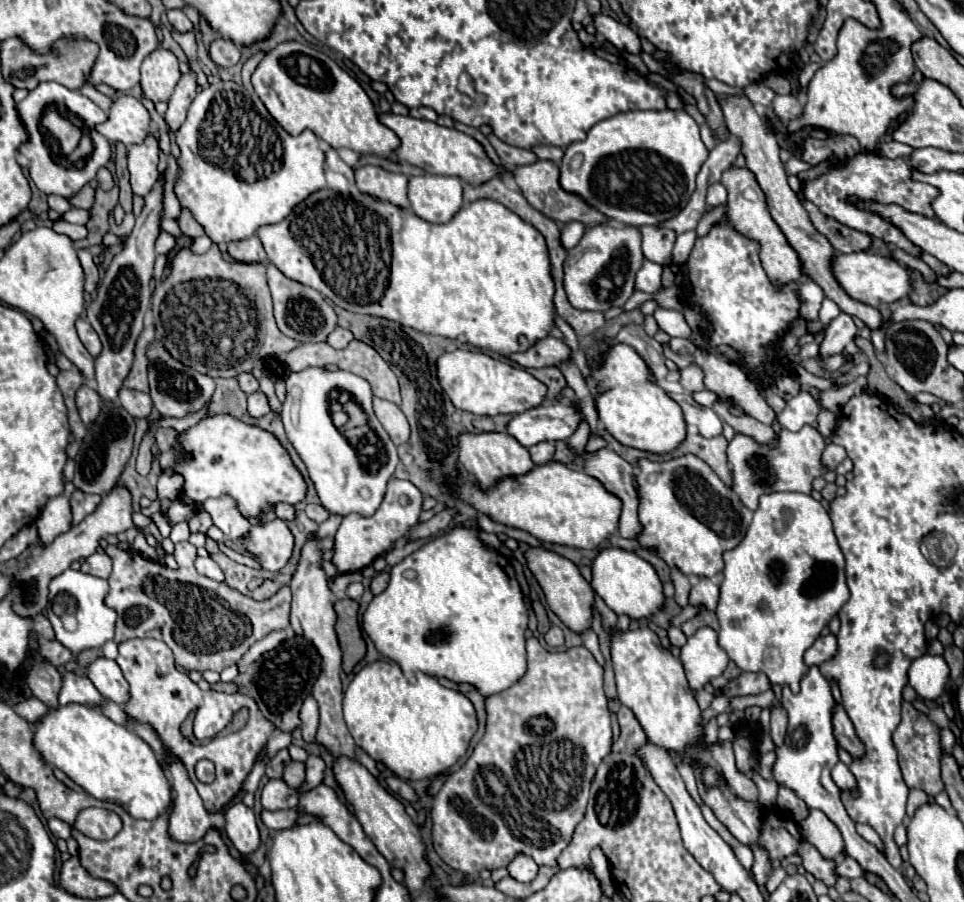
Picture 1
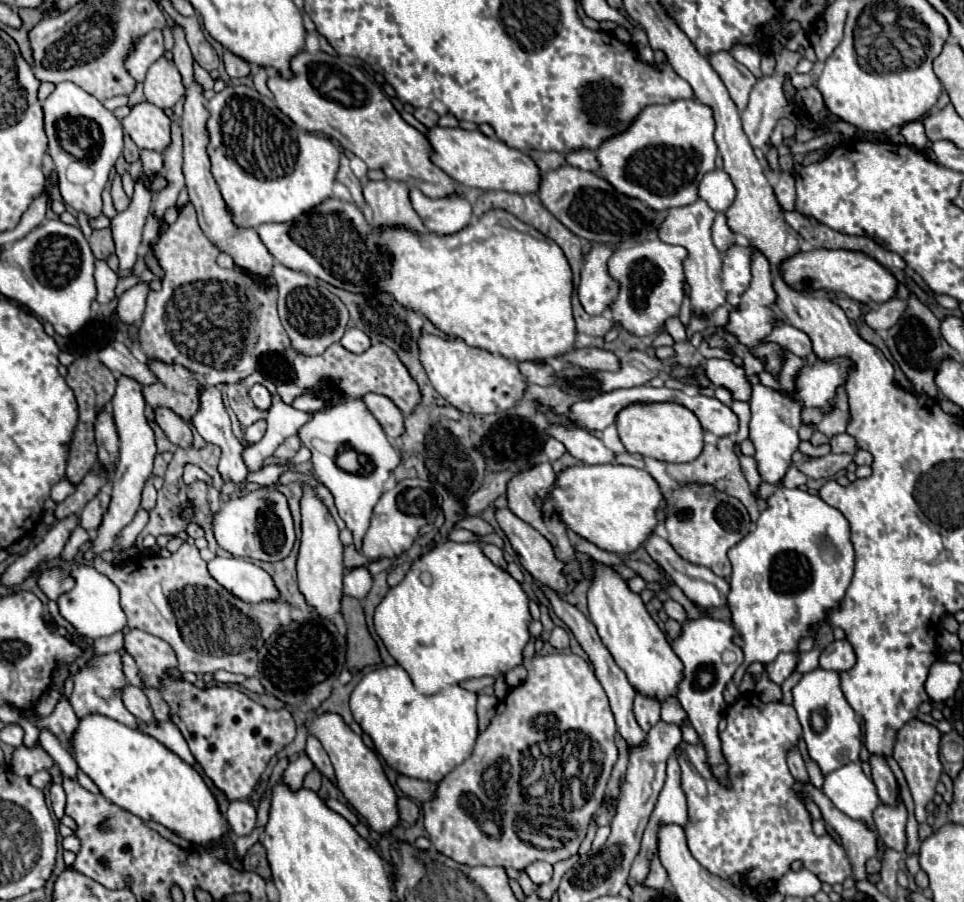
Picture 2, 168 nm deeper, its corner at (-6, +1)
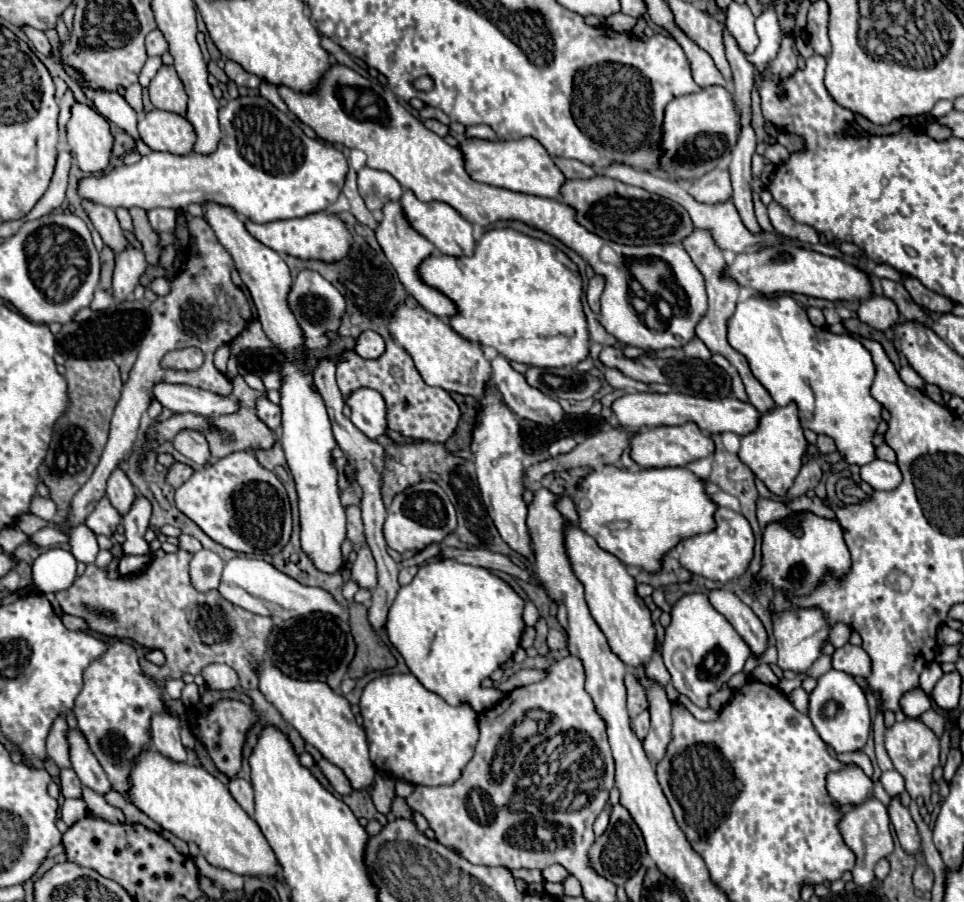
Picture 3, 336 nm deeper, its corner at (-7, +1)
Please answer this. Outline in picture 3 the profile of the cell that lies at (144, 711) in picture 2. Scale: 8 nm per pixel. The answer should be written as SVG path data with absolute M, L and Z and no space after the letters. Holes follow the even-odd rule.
M160 712L160 714L152 716L152 724L150 726L152 726L150 728L152 746L160 754L164 754L164 756L168 756L168 758L172 758L176 762L188 760L188 752L186 752L186 748L180 742L182 724L180 724L178 716L172 716L168 712Z

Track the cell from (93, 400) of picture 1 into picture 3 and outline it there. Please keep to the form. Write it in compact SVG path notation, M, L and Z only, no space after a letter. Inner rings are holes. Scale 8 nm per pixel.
M118 464L112 472L112 476L108 478L108 484L106 484L106 496L110 498L112 506L124 514L128 512L128 508L132 506L132 500L134 500L134 486L126 474L126 470Z

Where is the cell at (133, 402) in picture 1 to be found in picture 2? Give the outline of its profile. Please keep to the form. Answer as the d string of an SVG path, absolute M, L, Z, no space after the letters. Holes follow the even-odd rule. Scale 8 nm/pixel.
M155 408L155 422L165 430L171 444L179 448L191 448L193 446L193 432L191 426L185 424L175 412L167 408Z

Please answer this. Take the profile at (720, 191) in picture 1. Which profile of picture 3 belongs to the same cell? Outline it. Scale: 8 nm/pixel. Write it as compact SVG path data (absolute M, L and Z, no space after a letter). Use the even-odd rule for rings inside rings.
M712 170L702 178L686 184L686 192L702 204L724 204L732 198L732 182L728 170Z

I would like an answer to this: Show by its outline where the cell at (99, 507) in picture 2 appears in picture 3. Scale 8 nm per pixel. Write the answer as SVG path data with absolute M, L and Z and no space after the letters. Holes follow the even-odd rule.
M102 498L102 500L96 504L94 512L86 518L84 524L86 524L94 534L112 536L114 530L116 530L116 526L120 524L120 518L122 518L122 516L116 512L116 508L112 508L110 500L108 500L108 498Z

